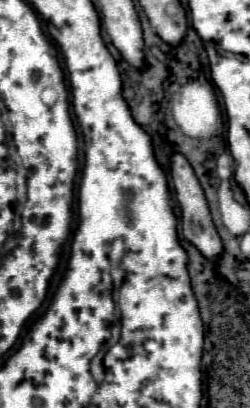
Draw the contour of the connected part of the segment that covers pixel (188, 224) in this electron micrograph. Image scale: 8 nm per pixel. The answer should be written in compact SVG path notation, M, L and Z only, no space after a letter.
M178 152L172 154L172 168L170 170L172 170L172 182L174 182L176 200L178 200L180 212L182 212L182 234L198 250L202 250L202 254L206 254L206 258L214 258L214 254L222 252L222 242L220 242L220 236L216 232L216 226L212 224L210 210L208 210L202 186L200 186L196 174L192 172L192 166L188 164L188 160L182 154L178 154Z

